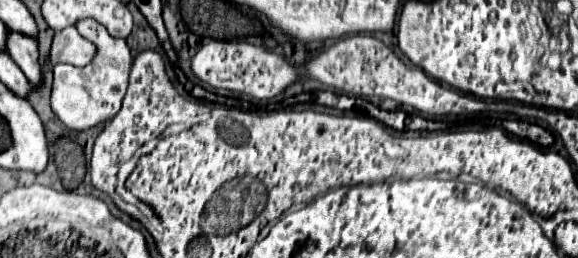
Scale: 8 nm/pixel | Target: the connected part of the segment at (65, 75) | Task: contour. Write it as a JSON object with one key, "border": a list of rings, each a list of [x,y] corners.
{"border":[[[80,19],[74,25],[78,33],[98,45],[98,57],[86,67],[74,65],[56,65],[54,67],[54,83],[50,93],[50,107],[54,115],[74,131],[84,131],[96,125],[106,125],[114,119],[114,115],[122,107],[122,99],[128,87],[128,73],[130,73],[132,55],[126,41],[122,37],[112,37],[108,29],[98,23],[96,19]]]}

